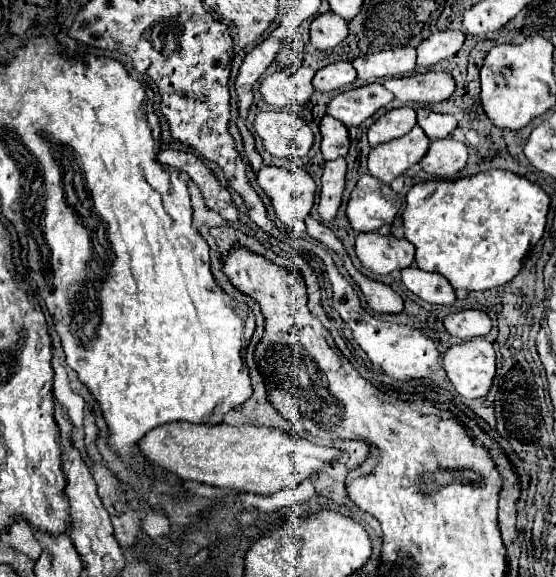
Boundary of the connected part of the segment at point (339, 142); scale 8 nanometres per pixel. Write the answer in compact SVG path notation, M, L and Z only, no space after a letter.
M324 116L320 122L320 134L322 134L324 160L334 160L348 154L350 138L348 128L342 122L334 120L332 116Z

